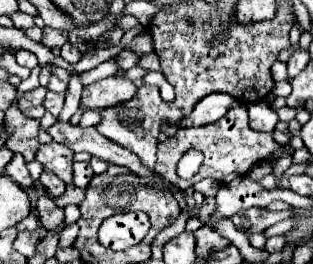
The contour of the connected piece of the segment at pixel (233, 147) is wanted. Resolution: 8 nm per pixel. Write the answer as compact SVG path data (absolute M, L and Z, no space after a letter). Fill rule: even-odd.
M235 101L231 111L227 111L227 115L223 115L219 121L215 121L211 125L201 125L201 127L177 129L177 133L173 137L169 137L167 141L159 143L155 171L159 175L163 175L167 181L171 181L175 187L181 187L181 189L187 189L187 187L191 187L193 183L197 183L197 181L201 181L205 177L215 179L215 181L227 185L235 177L247 175L249 169L255 163L261 163L265 159L279 159L279 157L285 157L285 155L293 155L293 149L289 145L277 143L273 139L273 133L257 133L257 131L253 131L249 127L249 121L247 121L247 105ZM187 149L199 149L205 155L205 161L203 161L199 173L193 179L189 179L189 181L181 179L177 175L177 171L175 171L177 161L181 159L181 155Z

